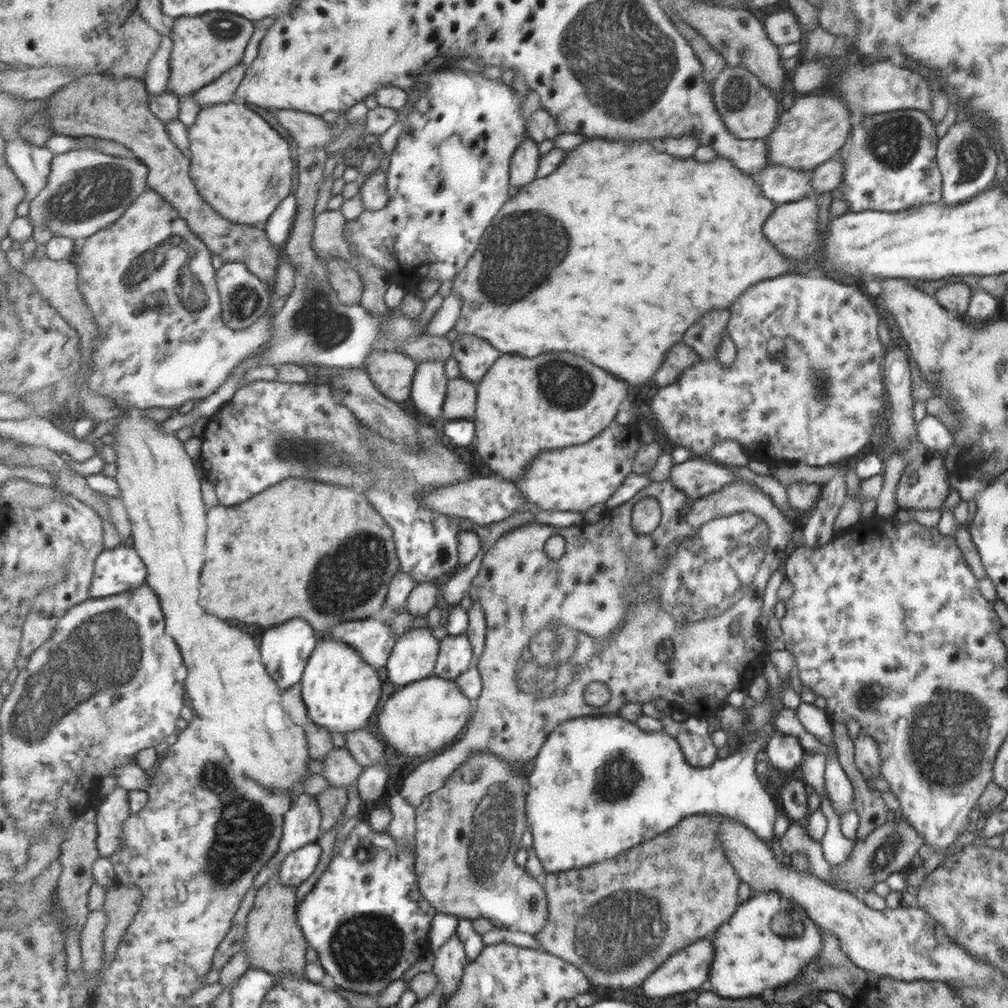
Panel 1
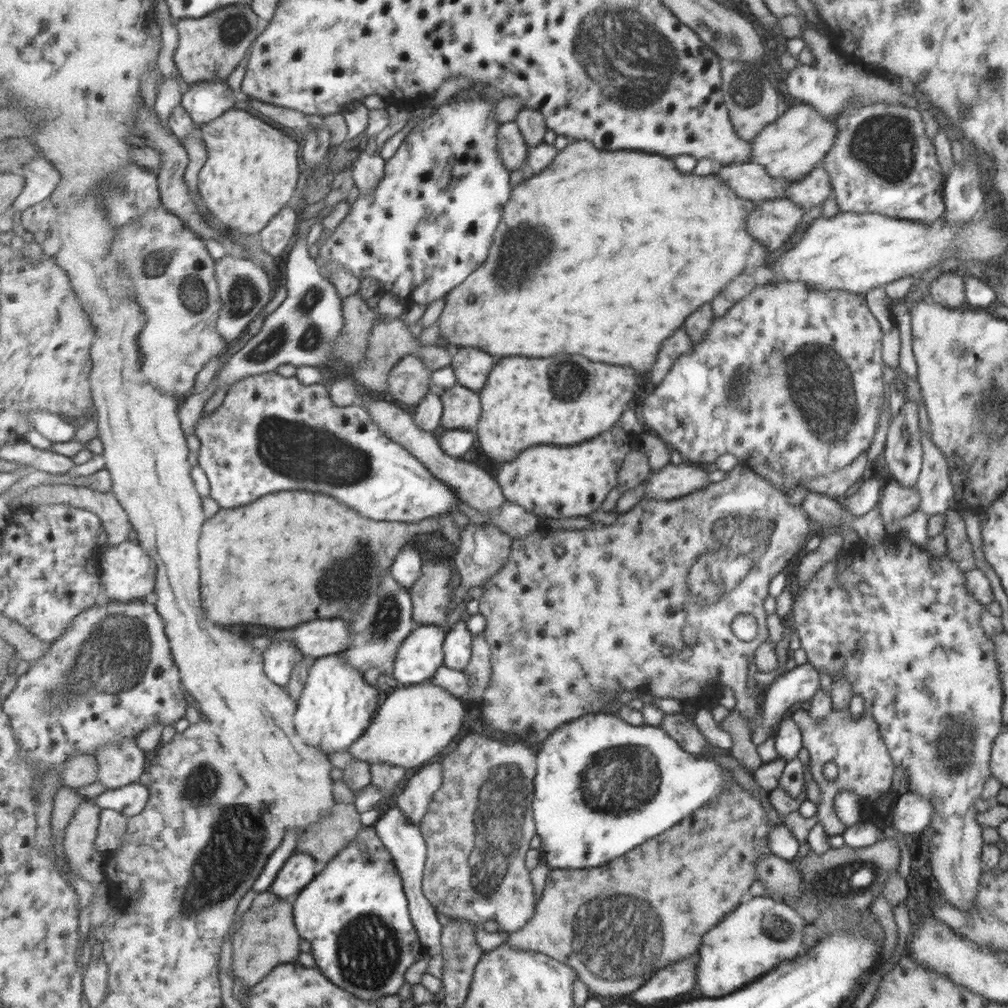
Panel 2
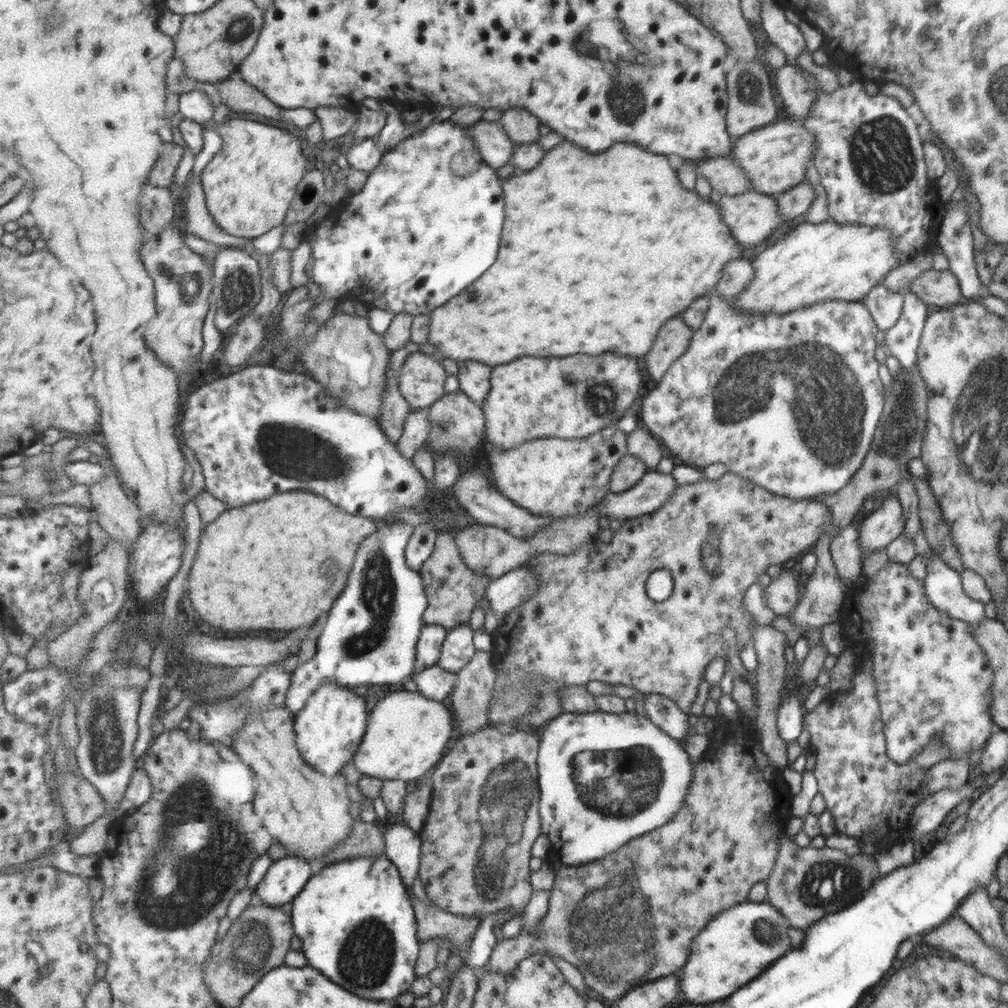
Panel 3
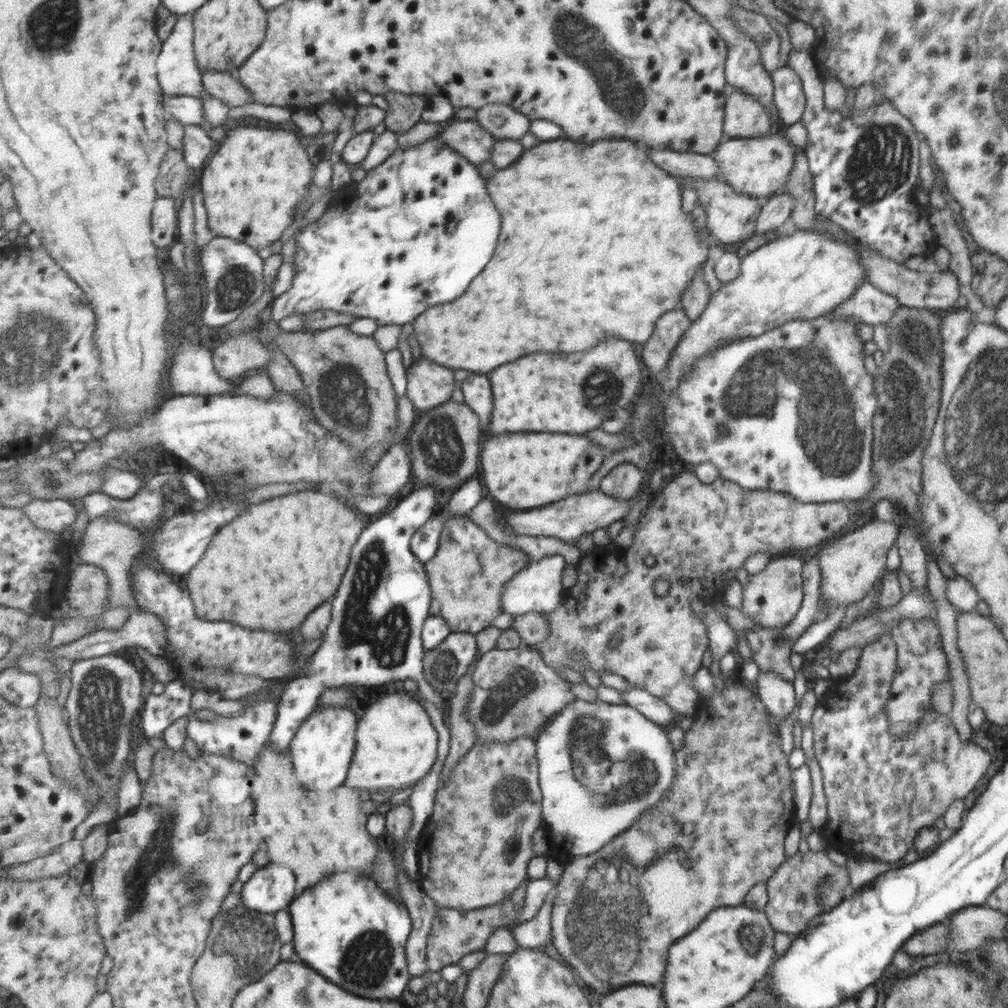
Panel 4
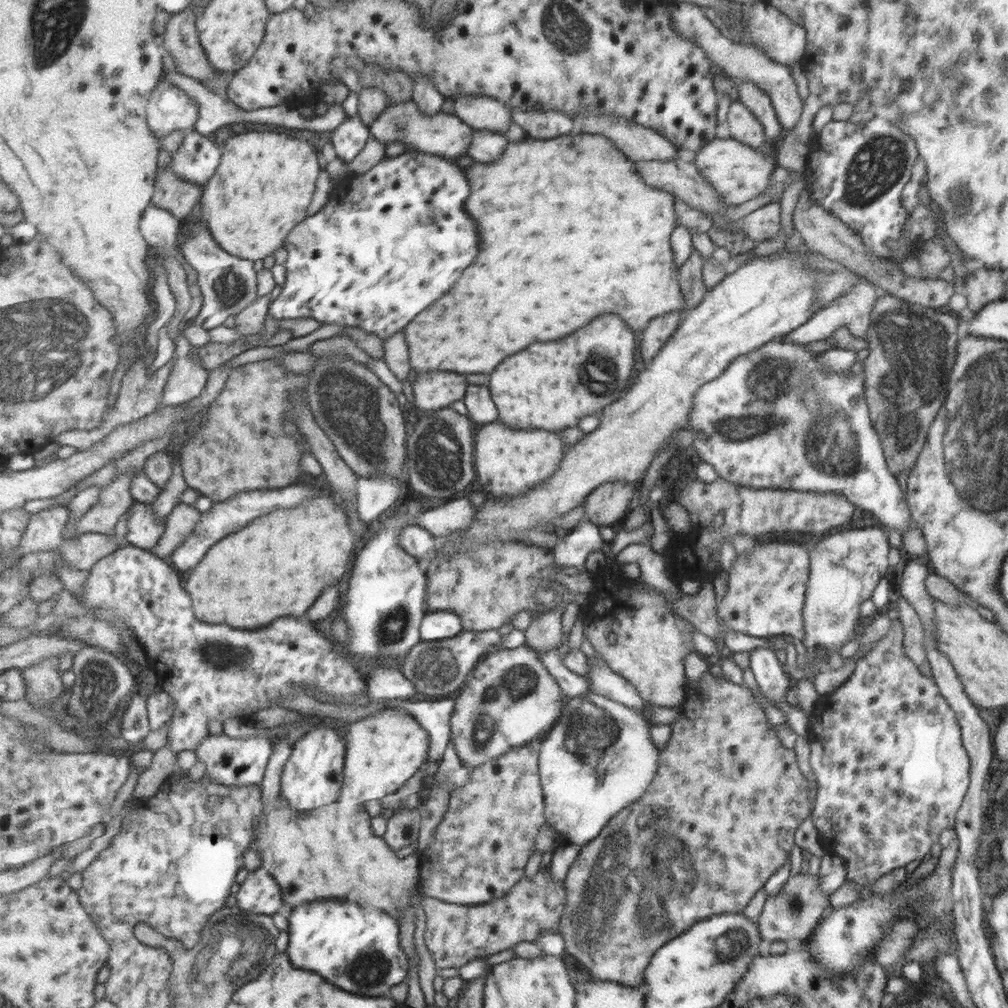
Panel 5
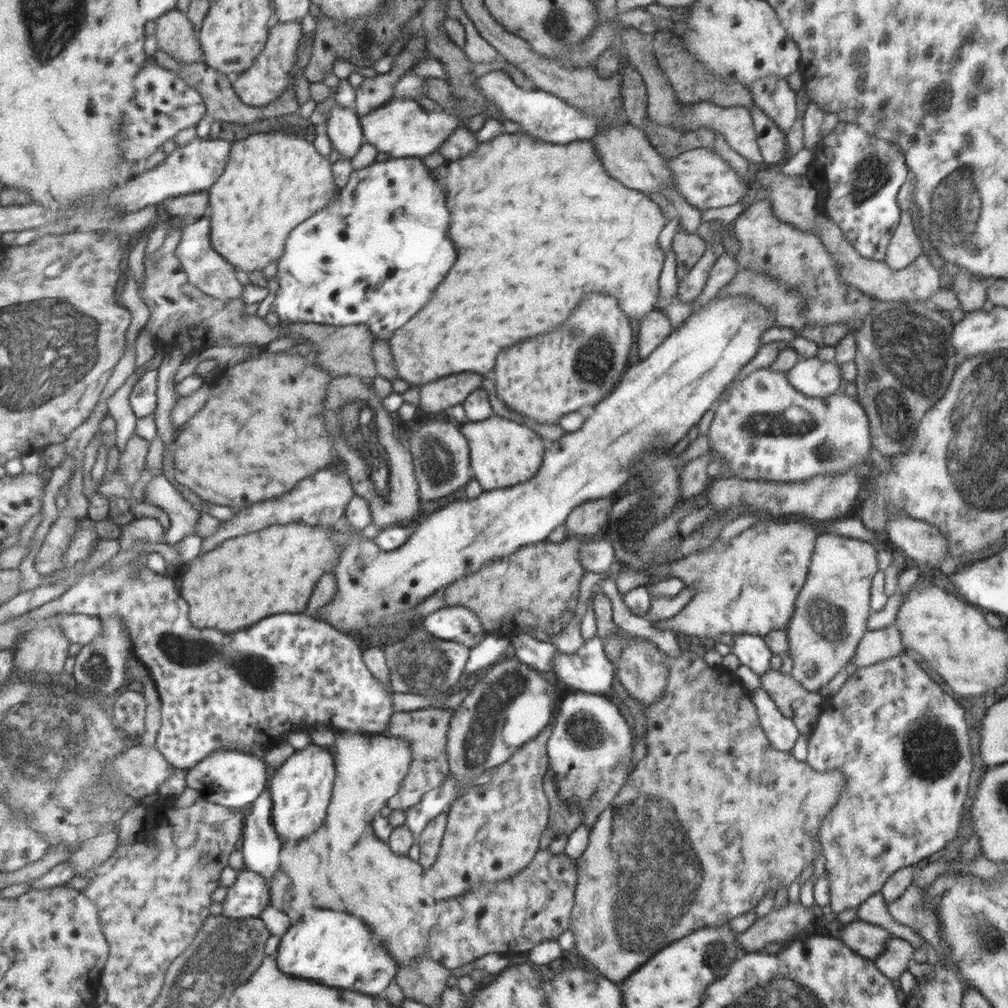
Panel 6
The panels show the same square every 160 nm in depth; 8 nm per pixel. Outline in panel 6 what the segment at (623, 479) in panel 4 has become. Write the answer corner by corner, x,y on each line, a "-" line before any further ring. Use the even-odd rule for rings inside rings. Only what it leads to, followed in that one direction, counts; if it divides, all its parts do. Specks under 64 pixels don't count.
611,497
589,501
573,510
571,518
567,520
567,532
582,536
600,534
611,521
613,500

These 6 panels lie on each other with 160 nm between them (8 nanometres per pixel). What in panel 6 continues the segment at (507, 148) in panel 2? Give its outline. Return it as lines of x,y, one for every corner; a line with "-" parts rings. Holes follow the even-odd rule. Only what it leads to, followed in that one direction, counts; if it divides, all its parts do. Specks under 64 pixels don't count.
393,98
361,119
366,142
382,153
389,153
391,158
431,156
439,151
439,147
443,147
450,134
460,126
458,118
448,111
427,111
419,101
409,98

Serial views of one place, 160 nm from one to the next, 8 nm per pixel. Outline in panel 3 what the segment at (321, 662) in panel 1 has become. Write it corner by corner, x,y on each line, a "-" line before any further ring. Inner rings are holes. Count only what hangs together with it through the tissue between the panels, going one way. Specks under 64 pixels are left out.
335,683
317,689
307,701
306,708
294,719
300,753
323,774
332,777
343,772
367,732
367,718
369,710
365,698
355,694
352,689

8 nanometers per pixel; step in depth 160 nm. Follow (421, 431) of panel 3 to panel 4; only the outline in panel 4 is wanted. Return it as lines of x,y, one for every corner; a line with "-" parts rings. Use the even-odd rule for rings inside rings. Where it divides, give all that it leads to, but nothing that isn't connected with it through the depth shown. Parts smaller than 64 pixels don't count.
405,441
386,451
373,471
371,496
394,496
407,492
413,478
412,453

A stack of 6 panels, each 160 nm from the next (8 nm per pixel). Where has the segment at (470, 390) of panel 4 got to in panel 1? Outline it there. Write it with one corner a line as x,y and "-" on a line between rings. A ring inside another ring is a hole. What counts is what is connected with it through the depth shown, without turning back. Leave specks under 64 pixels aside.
459,335
452,354
460,364
462,376
479,383
494,362
503,354
488,340
475,335

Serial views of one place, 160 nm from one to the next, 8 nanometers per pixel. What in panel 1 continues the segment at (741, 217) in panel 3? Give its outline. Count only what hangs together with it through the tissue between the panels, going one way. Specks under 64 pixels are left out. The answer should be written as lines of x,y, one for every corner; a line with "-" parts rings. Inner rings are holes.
811,196
803,197
795,202
777,204
774,212
766,218
766,222
762,226
762,233
785,257
791,256
791,259
804,262
809,260
813,256
813,252
819,250
819,246
821,246
819,226
815,222
815,218
817,218
817,206
815,206
815,200

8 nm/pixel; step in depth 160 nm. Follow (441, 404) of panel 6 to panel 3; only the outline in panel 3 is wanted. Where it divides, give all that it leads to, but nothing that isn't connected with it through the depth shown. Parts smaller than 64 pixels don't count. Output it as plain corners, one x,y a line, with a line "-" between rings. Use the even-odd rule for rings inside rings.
410,353
400,372
402,395
415,410
429,408
446,396
448,372
437,355

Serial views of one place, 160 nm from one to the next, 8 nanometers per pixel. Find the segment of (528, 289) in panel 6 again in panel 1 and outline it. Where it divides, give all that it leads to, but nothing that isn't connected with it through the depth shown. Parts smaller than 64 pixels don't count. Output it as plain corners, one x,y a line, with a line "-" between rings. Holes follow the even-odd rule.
589,138
587,142
579,146
579,149
568,153
563,164
553,174
523,186
516,196
506,202
502,208
502,212
509,212
509,214
527,212
527,210
545,210
545,212
553,212
553,214
561,212
561,222
563,222
567,234
571,236
571,250
569,250
569,256
565,258
565,262
553,270
551,278
543,286
539,286
535,292
529,292
521,302
499,304
493,298
489,298
489,294
485,292
485,286
481,282
485,253
482,248
479,248
466,268
454,279
452,291
457,292
464,300
462,313
454,330
459,335
475,335
484,338
502,353
513,352
513,354
519,354
525,358
535,358
535,356
545,354
545,352
575,352
579,356
585,356
587,360
595,362
597,366
611,370
611,374
615,374
617,378
623,378
631,386
652,382
653,374
659,368
659,364
663,362
667,348
671,348
675,342
679,342
683,332
695,320
699,320
705,312
709,312
713,308
727,308
739,296
739,292
745,292
745,288
757,285
757,282
762,281
763,278
770,279
779,275
793,274
795,266
788,265
790,264
788,259
761,232
766,218
774,212
776,205
762,194
758,183
754,181
752,176
740,171
729,159
715,157
707,162
698,162
692,157
687,159
673,158
660,149
657,144
649,141

